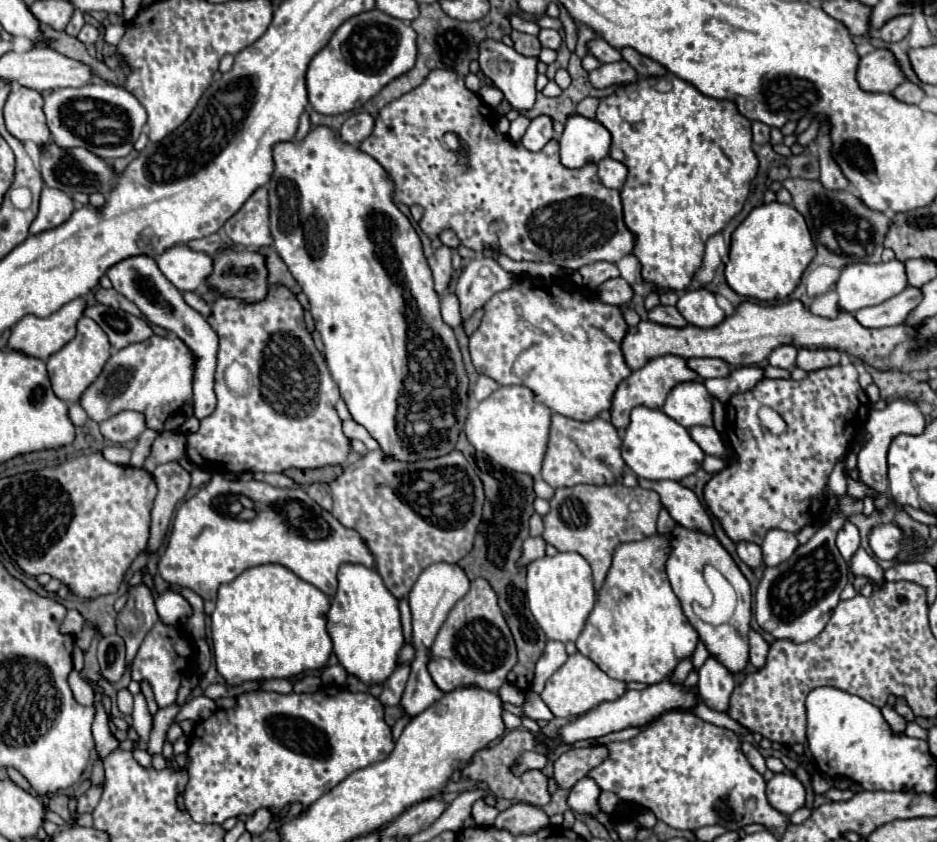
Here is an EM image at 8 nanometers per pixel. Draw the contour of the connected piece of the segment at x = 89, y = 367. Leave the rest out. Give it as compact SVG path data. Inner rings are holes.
M82 316L78 320L76 336L62 350L52 354L46 362L54 394L58 398L62 398L64 402L78 402L80 396L84 394L84 390L98 378L98 374L102 372L102 366L106 364L108 358L110 358L110 342L104 334L104 330L92 318Z

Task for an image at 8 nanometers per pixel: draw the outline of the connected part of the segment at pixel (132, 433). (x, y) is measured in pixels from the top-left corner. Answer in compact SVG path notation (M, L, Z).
M120 412L100 424L102 436L114 444L136 440L144 430L144 416L138 412Z

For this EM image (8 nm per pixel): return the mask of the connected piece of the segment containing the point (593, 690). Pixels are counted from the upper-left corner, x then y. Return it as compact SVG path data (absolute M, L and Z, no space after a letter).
M576 652L576 654L568 656L568 660L552 674L552 678L546 682L540 698L544 700L544 704L550 708L550 712L554 716L558 716L558 718L574 718L574 716L580 716L580 714L588 712L588 710L592 710L600 702L620 698L624 692L626 692L626 682L610 678L590 658Z

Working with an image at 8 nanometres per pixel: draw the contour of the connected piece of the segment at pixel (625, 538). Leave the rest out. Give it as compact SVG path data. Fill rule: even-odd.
M578 484L572 488L556 488L554 496L550 498L550 512L542 516L542 538L558 552L578 552L592 566L594 588L600 590L610 568L614 548L622 542L634 542L654 536L660 510L662 504L658 494L640 486L626 488L622 484Z

